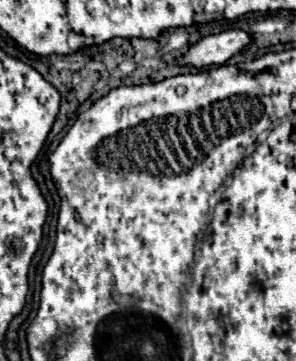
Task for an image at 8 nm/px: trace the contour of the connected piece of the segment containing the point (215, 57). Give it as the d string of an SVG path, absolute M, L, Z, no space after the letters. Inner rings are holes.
M228 29L218 35L208 35L198 39L188 47L188 51L178 59L178 65L192 65L192 67L210 67L210 65L224 65L230 57L240 53L252 37L242 29Z

